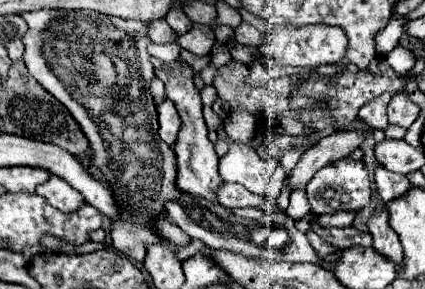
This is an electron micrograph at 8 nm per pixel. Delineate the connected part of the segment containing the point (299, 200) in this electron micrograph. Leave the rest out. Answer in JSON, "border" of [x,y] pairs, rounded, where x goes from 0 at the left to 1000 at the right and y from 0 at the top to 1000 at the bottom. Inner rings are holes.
{"border":[[[692,661],[692,675],[682,675],[682,716],[673,723],[673,737],[692,765],[701,765],[701,758],[711,758],[715,744],[729,737],[729,709],[725,709],[725,689],[720,689],[715,661]]]}

